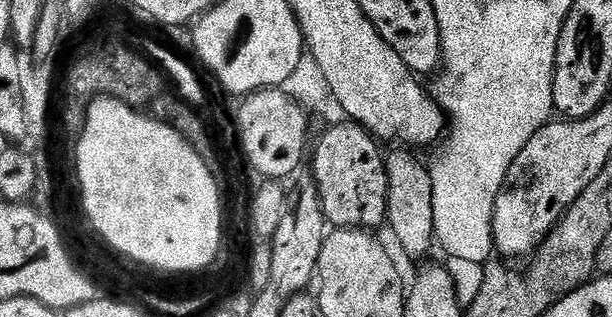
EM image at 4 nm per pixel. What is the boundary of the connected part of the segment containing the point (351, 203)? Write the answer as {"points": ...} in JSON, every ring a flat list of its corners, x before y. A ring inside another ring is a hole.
{"points":[[341,120,338,126,331,127,318,142,317,151,314,154,312,151,313,167,311,167,311,173,313,179,317,181,323,212,330,227,373,232,378,229,376,226,384,227,386,225,389,177,385,171,386,155,381,154,380,148,382,149,378,139,374,138,369,131,364,130,362,126,358,126,352,120]]}

